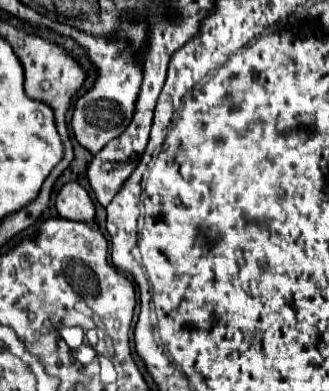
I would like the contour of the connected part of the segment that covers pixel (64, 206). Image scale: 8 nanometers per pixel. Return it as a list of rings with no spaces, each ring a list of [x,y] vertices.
[[[66,182],[62,186],[62,190],[56,196],[56,210],[66,220],[94,220],[94,204],[88,192],[76,182]]]

